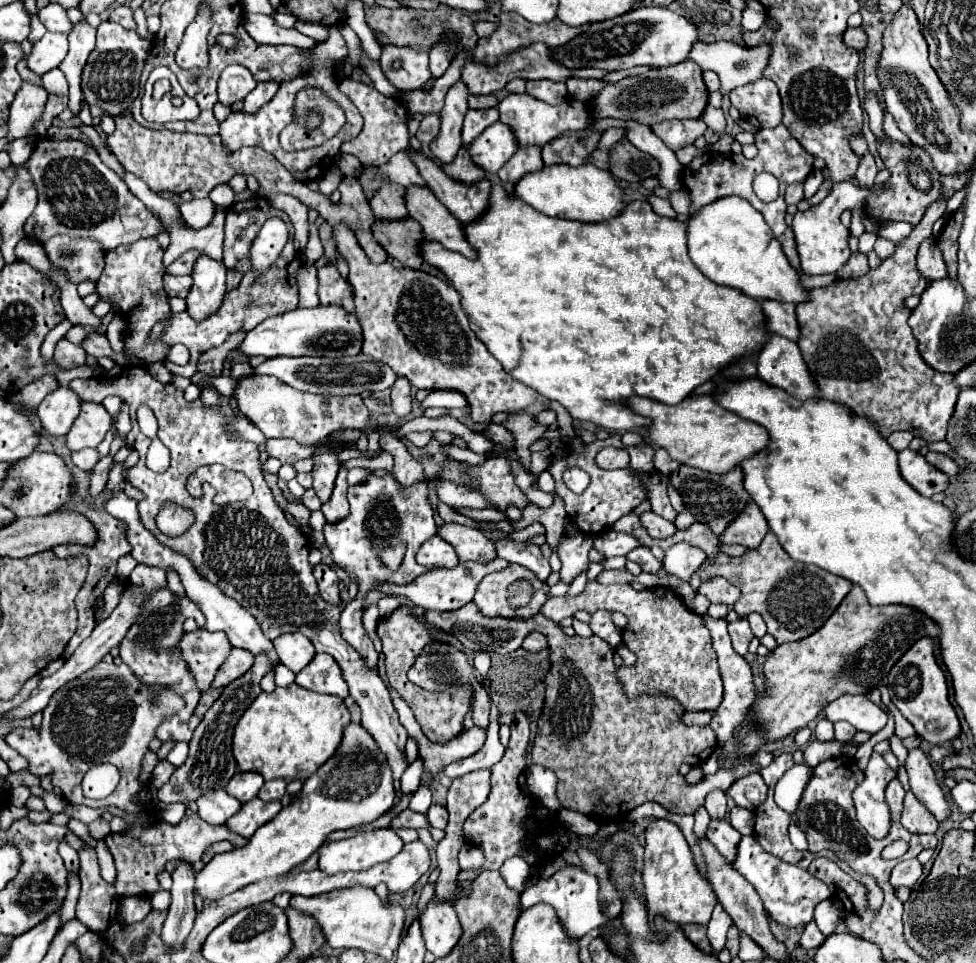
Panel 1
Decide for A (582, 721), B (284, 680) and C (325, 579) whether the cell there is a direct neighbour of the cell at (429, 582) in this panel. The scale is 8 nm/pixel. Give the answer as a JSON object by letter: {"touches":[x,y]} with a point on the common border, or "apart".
{"A":{"touches":[449,611]},"B":"apart","C":"apart"}

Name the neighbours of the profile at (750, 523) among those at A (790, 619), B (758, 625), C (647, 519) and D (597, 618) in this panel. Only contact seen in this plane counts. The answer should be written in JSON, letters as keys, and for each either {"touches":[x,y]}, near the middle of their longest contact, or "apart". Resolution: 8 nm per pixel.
{"A":{"touches":[760,543]},"B":"apart","C":"apart","D":"apart"}

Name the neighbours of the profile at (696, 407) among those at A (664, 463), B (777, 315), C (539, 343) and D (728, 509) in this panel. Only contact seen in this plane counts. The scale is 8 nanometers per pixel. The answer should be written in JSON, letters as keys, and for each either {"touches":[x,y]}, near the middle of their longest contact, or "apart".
{"A":{"touches":[670,455]},"B":"apart","C":{"touches":[651,398]},"D":{"touches":[710,471]}}

